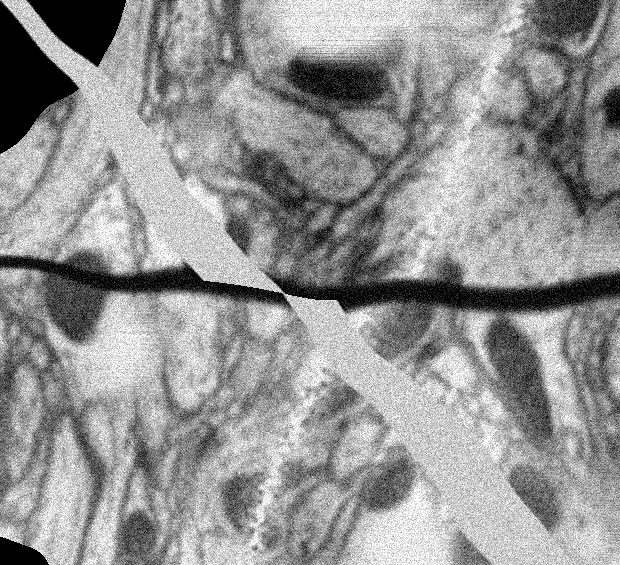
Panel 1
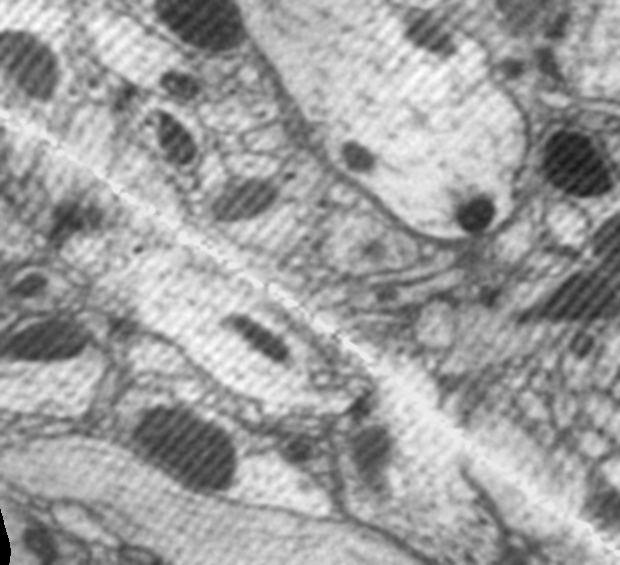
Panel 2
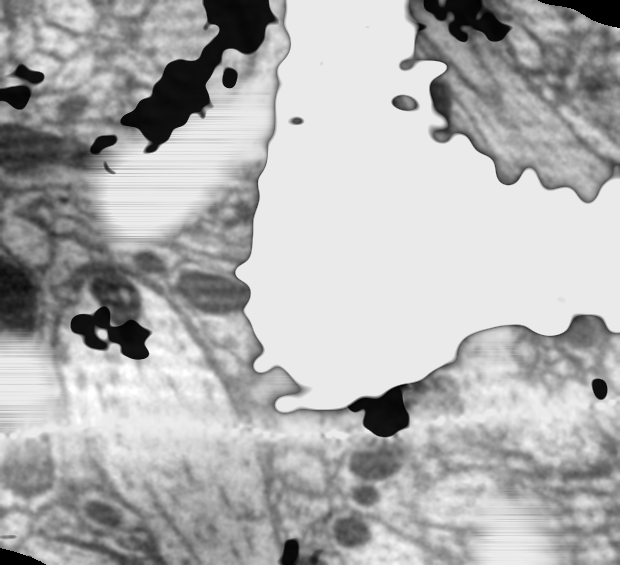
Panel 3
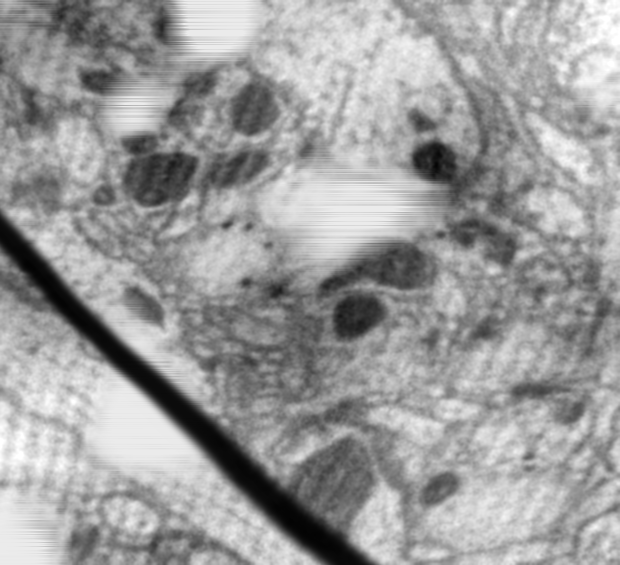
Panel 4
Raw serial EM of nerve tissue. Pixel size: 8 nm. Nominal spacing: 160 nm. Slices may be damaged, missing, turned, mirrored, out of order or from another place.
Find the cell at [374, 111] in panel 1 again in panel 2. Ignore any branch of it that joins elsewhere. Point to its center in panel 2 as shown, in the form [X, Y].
[435, 329]

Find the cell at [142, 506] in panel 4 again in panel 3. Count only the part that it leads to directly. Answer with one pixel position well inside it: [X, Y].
[588, 129]

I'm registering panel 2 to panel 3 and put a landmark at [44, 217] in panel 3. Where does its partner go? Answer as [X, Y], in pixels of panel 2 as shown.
[546, 245]

